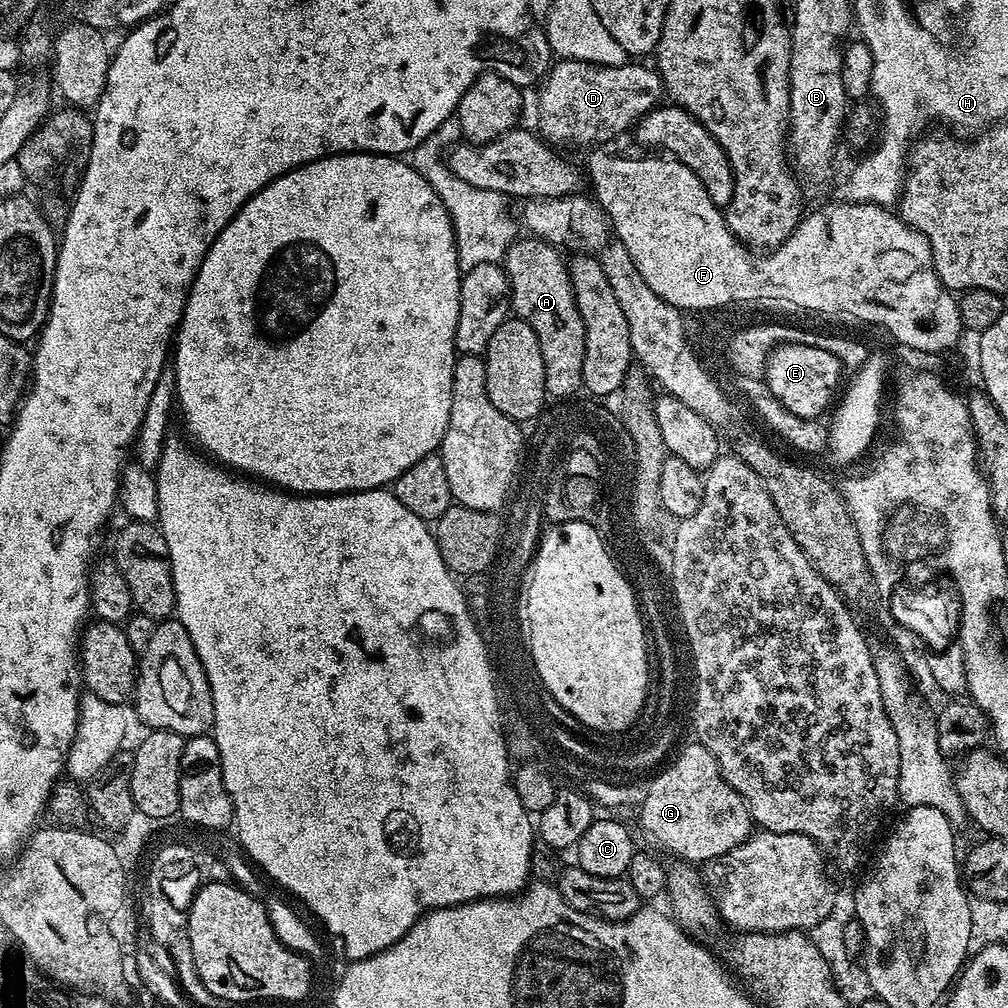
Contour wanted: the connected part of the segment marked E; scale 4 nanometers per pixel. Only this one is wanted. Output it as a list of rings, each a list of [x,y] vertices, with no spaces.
[[[777,344],[768,355],[763,379],[768,380],[767,391],[774,399],[782,404],[788,411],[802,417],[819,417],[819,412],[827,413],[830,408],[827,402],[820,400],[820,392],[824,396],[832,396],[836,392],[836,387],[840,384],[840,374],[842,374],[841,364],[834,354],[827,353],[826,350],[819,349],[818,346],[802,344]]]

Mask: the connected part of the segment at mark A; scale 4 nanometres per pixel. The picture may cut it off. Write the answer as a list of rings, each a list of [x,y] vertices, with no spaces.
[[[539,238],[517,239],[508,248],[507,255],[502,261],[502,267],[508,273],[512,298],[510,308],[519,319],[525,320],[538,334],[538,342],[542,346],[542,362],[546,366],[546,390],[552,398],[572,398],[584,387],[582,378],[582,362],[586,354],[586,338],[584,323],[578,314],[578,306],[574,302],[572,283],[568,277],[568,266],[565,257],[560,257],[561,249],[547,240]]]

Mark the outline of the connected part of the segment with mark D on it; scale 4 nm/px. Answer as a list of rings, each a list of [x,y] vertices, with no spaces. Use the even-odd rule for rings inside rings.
[[[557,59],[549,67],[547,75],[539,81],[539,88],[540,128],[538,127],[538,132],[545,141],[556,146],[561,146],[560,144],[607,145],[604,144],[607,140],[614,139],[619,132],[626,131],[628,127],[631,129],[640,117],[657,107],[661,103],[664,92],[659,71],[652,66],[647,68],[644,62],[627,62],[620,67],[608,67],[568,59]]]

